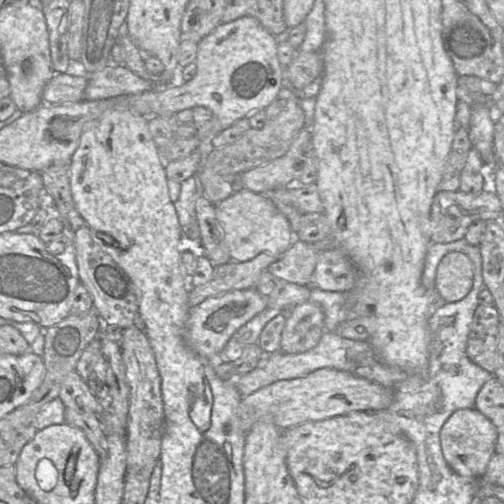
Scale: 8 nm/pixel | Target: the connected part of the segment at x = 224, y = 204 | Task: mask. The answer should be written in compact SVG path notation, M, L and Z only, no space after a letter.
M236 187L231 196L213 205L232 261L246 262L260 254L280 255L296 239L288 219L267 195Z

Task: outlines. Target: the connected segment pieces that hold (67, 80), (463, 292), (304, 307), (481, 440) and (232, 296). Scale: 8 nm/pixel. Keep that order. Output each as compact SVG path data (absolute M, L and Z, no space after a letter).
M54 74L42 91L43 104L72 104L83 100L88 79L70 74Z
M451 251L441 259L437 267L437 295L445 303L460 301L471 291L473 280L473 264L468 256Z
M312 301L298 304L286 314L279 352L297 354L313 349L325 332L324 313Z
M475 408L457 410L447 419L440 431L444 459L457 474L478 480L486 471L494 453L497 436L495 425Z
M255 289L233 290L220 296L210 297L190 309L186 323L185 338L189 348L210 361L217 357L232 335L267 306L267 297Z

